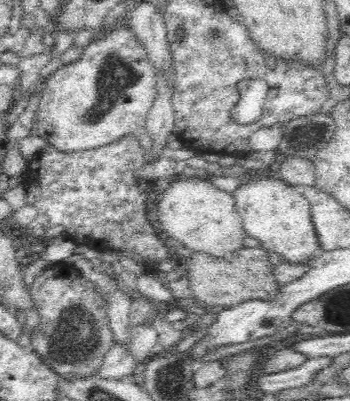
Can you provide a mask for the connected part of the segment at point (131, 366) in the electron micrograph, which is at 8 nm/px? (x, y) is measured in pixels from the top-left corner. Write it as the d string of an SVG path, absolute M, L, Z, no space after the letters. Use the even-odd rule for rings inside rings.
M115 344L104 357L101 369L95 374L102 379L124 380L133 375L137 362L131 355L131 346Z

